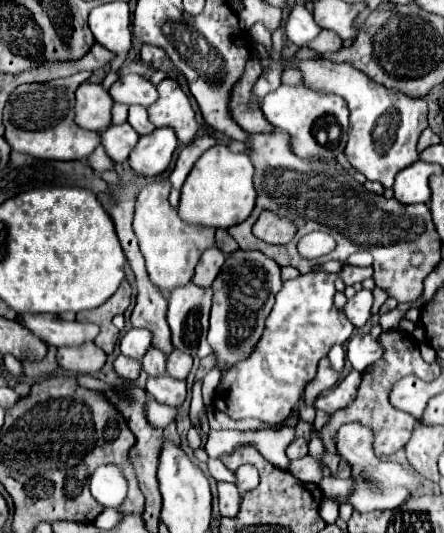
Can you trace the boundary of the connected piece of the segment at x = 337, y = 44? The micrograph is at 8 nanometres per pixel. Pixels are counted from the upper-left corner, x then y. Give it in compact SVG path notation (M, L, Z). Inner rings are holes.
M323 29L317 39L313 39L309 45L305 47L311 47L311 49L317 49L321 53L327 53L327 51L339 51L343 47L343 41L329 29Z

